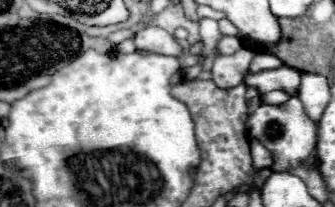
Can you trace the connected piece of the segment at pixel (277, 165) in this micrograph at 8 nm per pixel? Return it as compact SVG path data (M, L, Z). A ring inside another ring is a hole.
M298 98L288 100L282 106L260 104L246 122L250 138L258 138L274 154L274 170L284 172L288 168L300 166L316 146L316 122L312 122Z

